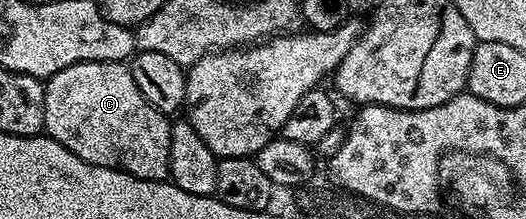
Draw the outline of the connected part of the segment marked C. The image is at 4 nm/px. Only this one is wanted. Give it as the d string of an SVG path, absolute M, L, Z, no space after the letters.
M86 61L65 67L65 71L57 71L46 78L43 98L46 136L85 159L85 163L122 169L146 181L168 180L172 122L141 95L126 64Z

